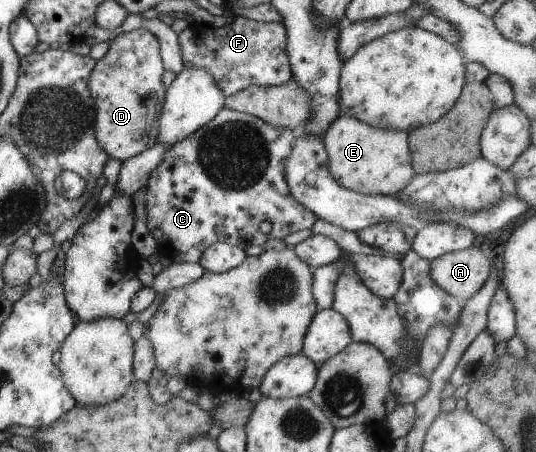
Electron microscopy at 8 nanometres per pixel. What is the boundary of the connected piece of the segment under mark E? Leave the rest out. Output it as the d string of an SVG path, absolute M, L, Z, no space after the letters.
M339 116L327 127L322 139L328 153L328 173L349 191L363 195L396 195L416 174L405 131L377 129L355 117Z

